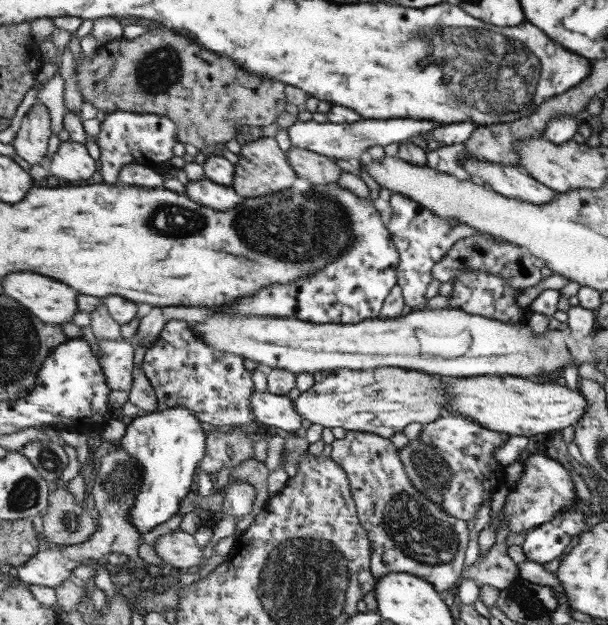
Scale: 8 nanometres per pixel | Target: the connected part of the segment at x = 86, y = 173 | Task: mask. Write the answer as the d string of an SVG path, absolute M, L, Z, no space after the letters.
M68 141L60 144L48 169L57 180L79 182L89 180L97 172L97 162L91 158L85 144Z

